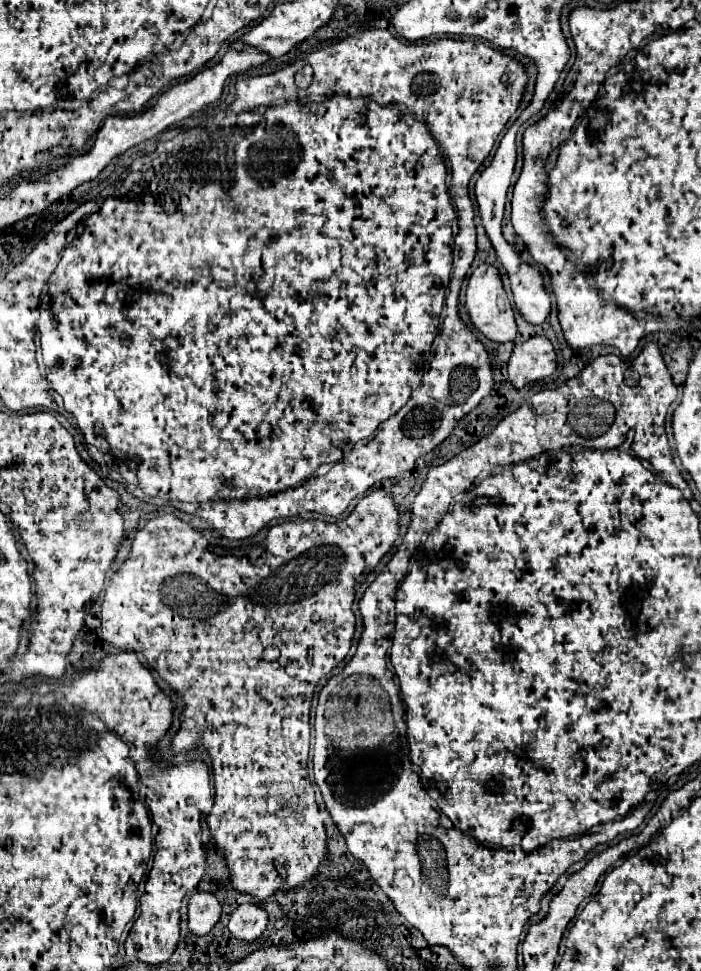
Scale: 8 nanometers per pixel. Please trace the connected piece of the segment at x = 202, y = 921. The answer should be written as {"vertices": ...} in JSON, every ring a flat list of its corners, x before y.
{"vertices":[[200,891,188,899,188,915,190,915,190,931,194,935,206,935,220,919,222,905,216,895]]}

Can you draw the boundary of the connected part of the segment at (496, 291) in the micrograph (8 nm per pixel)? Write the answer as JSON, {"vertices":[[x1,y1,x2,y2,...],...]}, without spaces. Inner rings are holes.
{"vertices":[[482,263,468,279,468,289,466,289,466,307,470,313,470,319,474,323,474,327,486,335,488,339,496,341,496,343,508,343,514,341,516,337,516,319,514,319,514,307,510,303,510,297,504,291,502,279,500,279,500,271,490,265,490,263]]}

